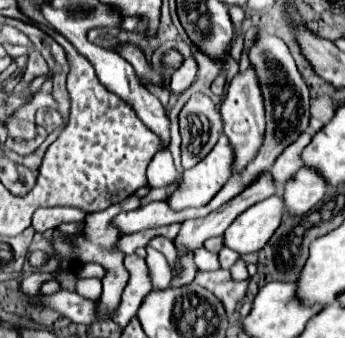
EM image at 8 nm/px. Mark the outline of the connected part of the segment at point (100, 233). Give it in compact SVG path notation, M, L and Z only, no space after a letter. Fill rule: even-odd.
M130 196L130 198L126 198L124 202L114 204L114 206L110 206L108 210L104 210L104 212L98 212L98 214L88 216L88 218L86 218L86 228L84 228L84 234L82 234L82 236L80 236L80 234L70 234L70 236L68 236L68 234L60 234L60 232L56 230L54 240L52 240L54 248L58 250L58 254L60 254L62 258L76 254L82 262L96 262L96 264L100 264L100 266L106 270L106 276L102 278L104 292L102 292L102 296L100 296L100 316L102 316L102 318L108 318L108 314L112 314L112 312L116 310L116 306L118 306L118 302L120 302L120 294L122 294L122 290L124 290L124 286L126 286L126 282L128 282L128 270L124 268L124 254L118 250L118 240L120 240L122 234L120 234L120 230L112 224L112 220L114 220L120 212L128 212L128 210L136 210L136 208L140 208L140 198L138 198L138 196ZM64 238L70 238L72 244L64 242Z

